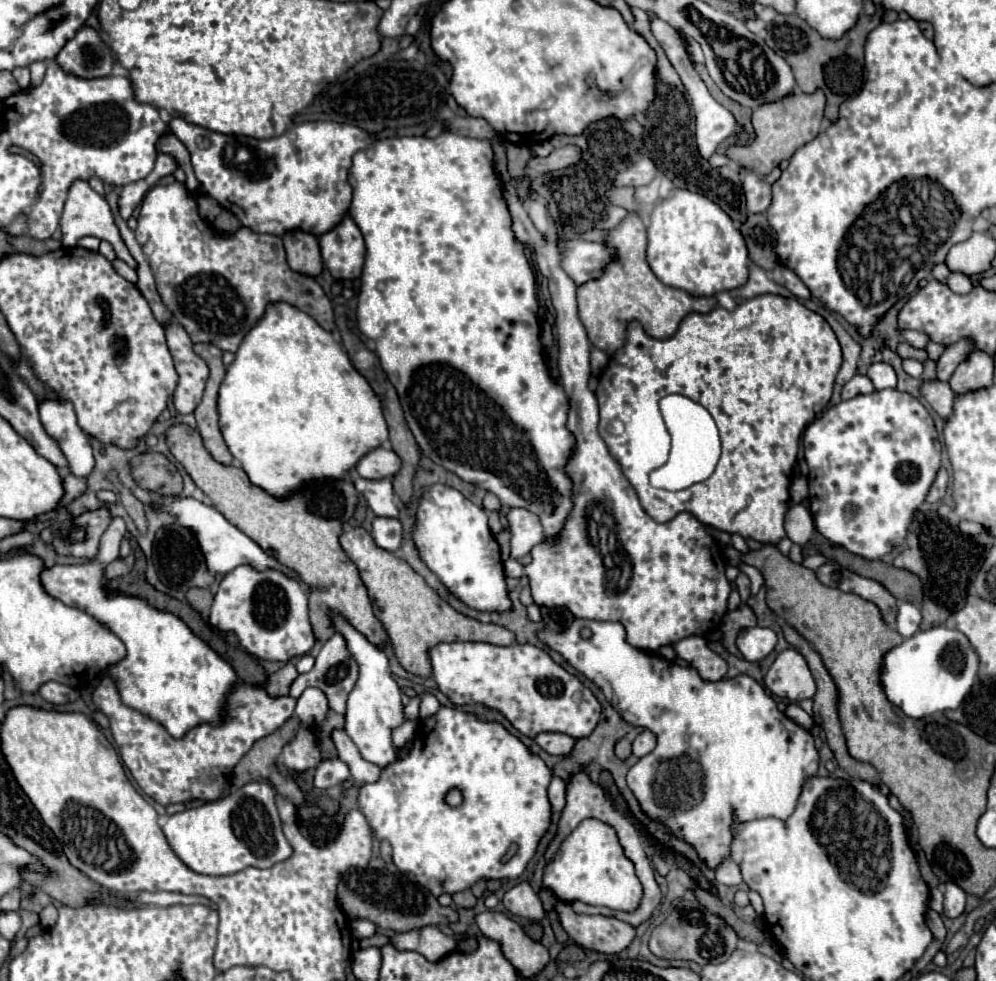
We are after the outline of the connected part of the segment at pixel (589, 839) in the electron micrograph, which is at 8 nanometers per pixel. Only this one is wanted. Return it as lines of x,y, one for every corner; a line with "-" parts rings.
585,818
559,844
557,854
545,866
543,888
553,890
553,894
563,902
579,900
591,906
605,906
621,912
637,910
643,896
643,888
635,874
635,866
625,856
617,832
597,818

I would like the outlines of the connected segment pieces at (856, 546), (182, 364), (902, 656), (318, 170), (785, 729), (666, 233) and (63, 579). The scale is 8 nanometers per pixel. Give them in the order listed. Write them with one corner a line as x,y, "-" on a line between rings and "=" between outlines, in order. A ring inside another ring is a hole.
887,388
845,400
821,412
807,426
803,446
809,464
811,514
815,528
827,540
867,560
879,560
905,542
913,512
925,502
929,486
941,466
941,442
935,424
917,398
=
175,323
164,327
167,346
173,356
179,384
173,394
173,404
179,414
191,414
201,402
205,382
209,378
209,368
193,352
193,342
185,329
=
933,626
917,632
895,646
883,658
883,686
887,698
911,718
923,718
935,712
955,710
977,680
979,656
969,638
945,626
=
173,118
169,130
187,146
195,176
205,194
233,212
253,232
281,238
291,230
321,236
343,222
351,204
351,188
347,184
349,160
371,142
357,126
339,122
295,124
285,134
267,140
231,138
229,134
187,124
183,118
=
577,618
569,628
561,630
561,632
551,632
551,630
539,630
537,632
537,638
549,646
551,650
559,652
577,672
581,672
587,680
591,680
593,684
597,684
601,688
601,692
605,694
607,702
621,714
621,718
633,726
645,726
649,728
655,736
657,736
657,746
651,754
643,756
627,774
627,784
629,788
633,790
633,794
637,796
637,800
641,802
641,808
653,818
653,820
659,820
663,822
669,830
673,830
679,838
687,840
699,854
699,858
709,866
709,868
717,868
717,864
725,858
729,858
729,842
731,842
731,834
729,834
729,826
733,822
733,818
743,818
743,820
755,820
755,818
765,818
765,816
775,816
775,818
789,818
789,814
793,812
793,806
797,804
797,794
801,794
801,782
805,782
805,778
809,778
809,774
817,774
817,766
819,766
819,754
813,746
813,736
809,730
801,728
799,724
795,724
793,720
789,720
783,712
777,710
777,704
773,702
773,698
763,690
761,684
757,684
753,678
745,676
745,674
739,674
735,678
723,678
721,682
705,682
697,670
693,670
691,666
677,666
675,662
669,662
665,658
661,658
659,654
653,654
653,652
645,652
645,650
639,650
635,646
631,646
627,640
625,640
625,628
619,624
619,622
597,622
597,620
583,620
583,618
-
587,626
591,628
591,638
589,640
583,640
579,630
-
683,758
689,758
689,760
697,760
697,768
685,768
685,760
=
677,190
653,206
647,226
647,262
663,284
681,288
693,296
713,296
721,290
733,290
743,286
747,278
747,246
741,232
713,200
689,190
=
113,518
111,524
107,526
107,530
101,536
97,556
93,560
85,562
85,564
79,564
79,566
53,566
53,568
47,568
41,574
41,582
43,582
45,590
51,596
65,602
67,606
75,604
79,610
83,610
89,616
93,616
95,620
99,620
105,628
109,628
115,636
119,636
123,640
123,644
127,648
127,654
125,654
123,660
119,660
119,662
115,662
107,668
107,676
115,682
115,686
119,690
119,696
121,696
125,706
135,708
141,714
157,720
161,726
165,726
165,730
173,738
183,738
187,732
191,732
193,728
197,728
201,724
221,726
227,718
227,712
229,712
227,698
239,686
239,678
237,678
233,666
227,660
223,660
199,636
195,636
191,632
191,628
179,616
153,608
145,598
127,596
127,594
121,594
121,592
109,592
105,588
105,568
107,568
109,560
119,556
119,546
121,546
123,538
125,538
125,522
121,518

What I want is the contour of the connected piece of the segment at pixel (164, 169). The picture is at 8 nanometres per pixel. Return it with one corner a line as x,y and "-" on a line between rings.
157,154
153,168
153,184
157,184
163,176
169,176
177,170
177,160
171,154

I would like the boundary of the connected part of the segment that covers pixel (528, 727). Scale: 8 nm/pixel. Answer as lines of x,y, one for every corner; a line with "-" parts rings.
451,642
451,644
437,644
429,652
431,666
433,666
433,678
439,686
439,690
449,696
453,704
485,704
493,710
499,710
505,714
505,718
525,736
535,738
539,732
561,732
569,734
573,738
585,738
589,736
601,716
601,706
593,692
581,684
581,680
573,674
569,674
565,668
555,664
551,656
531,644
511,644
511,646
493,646
485,642

